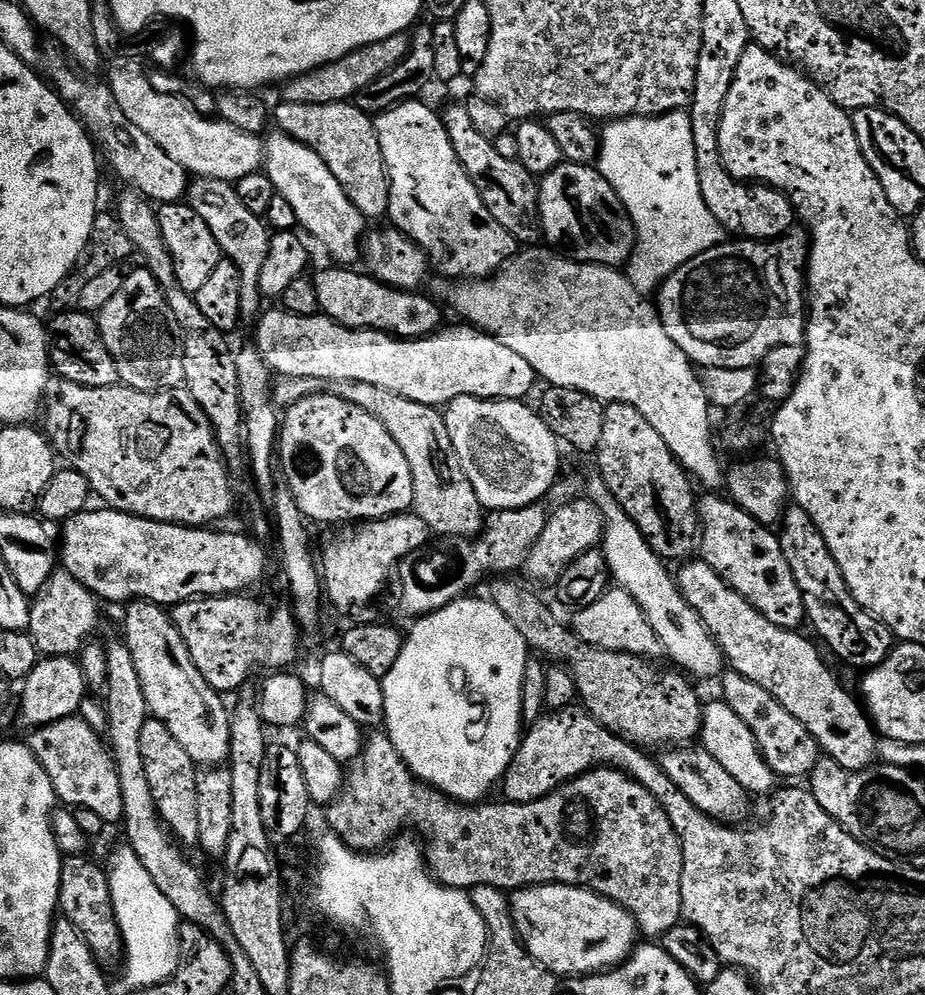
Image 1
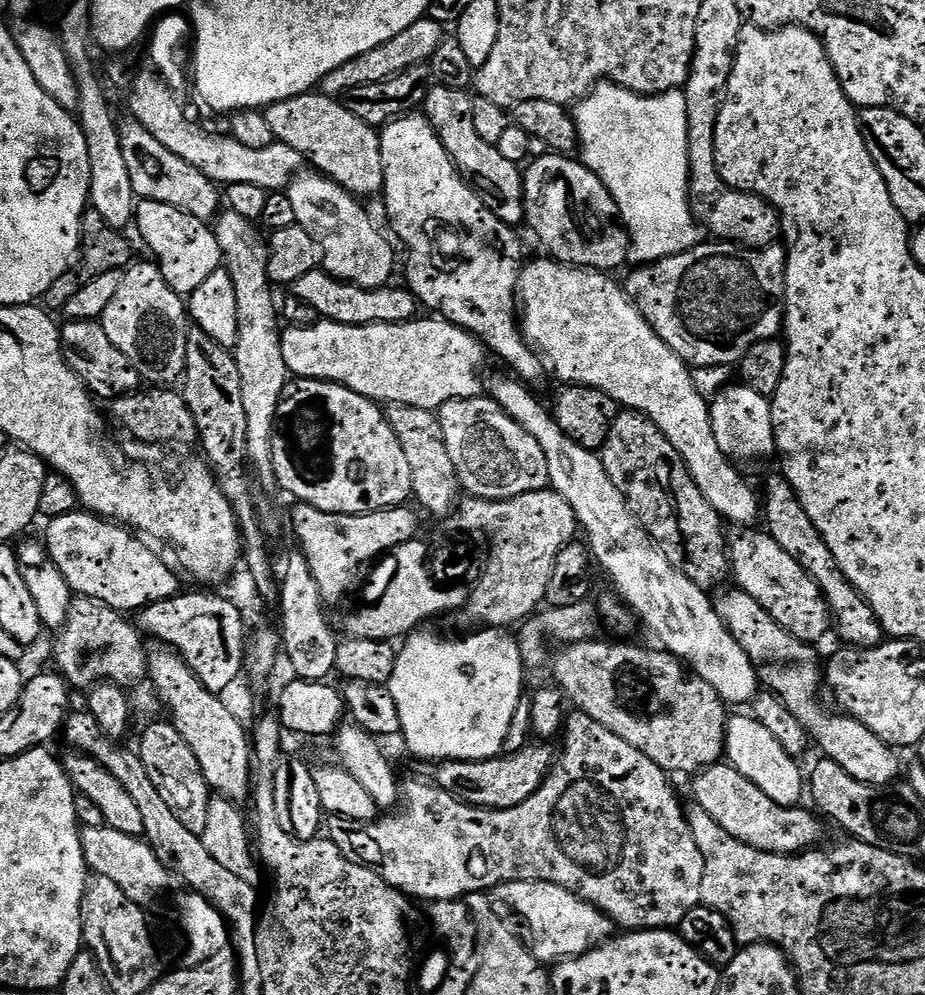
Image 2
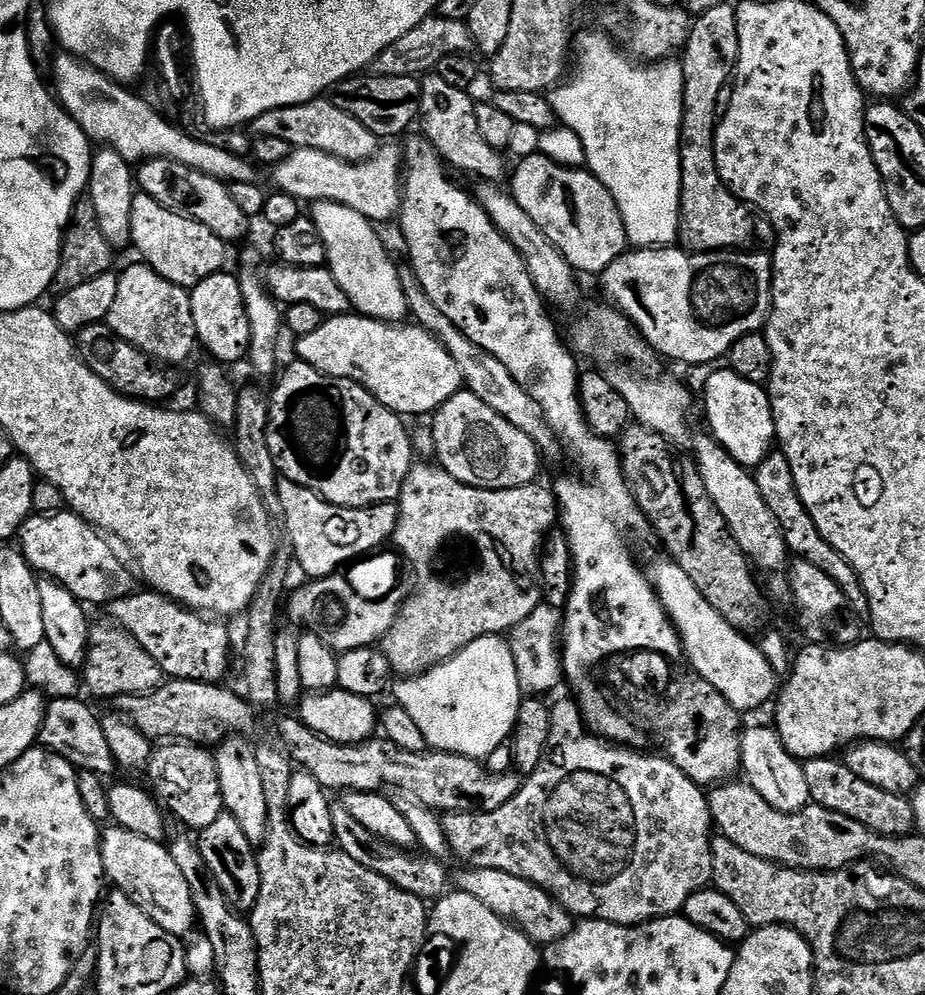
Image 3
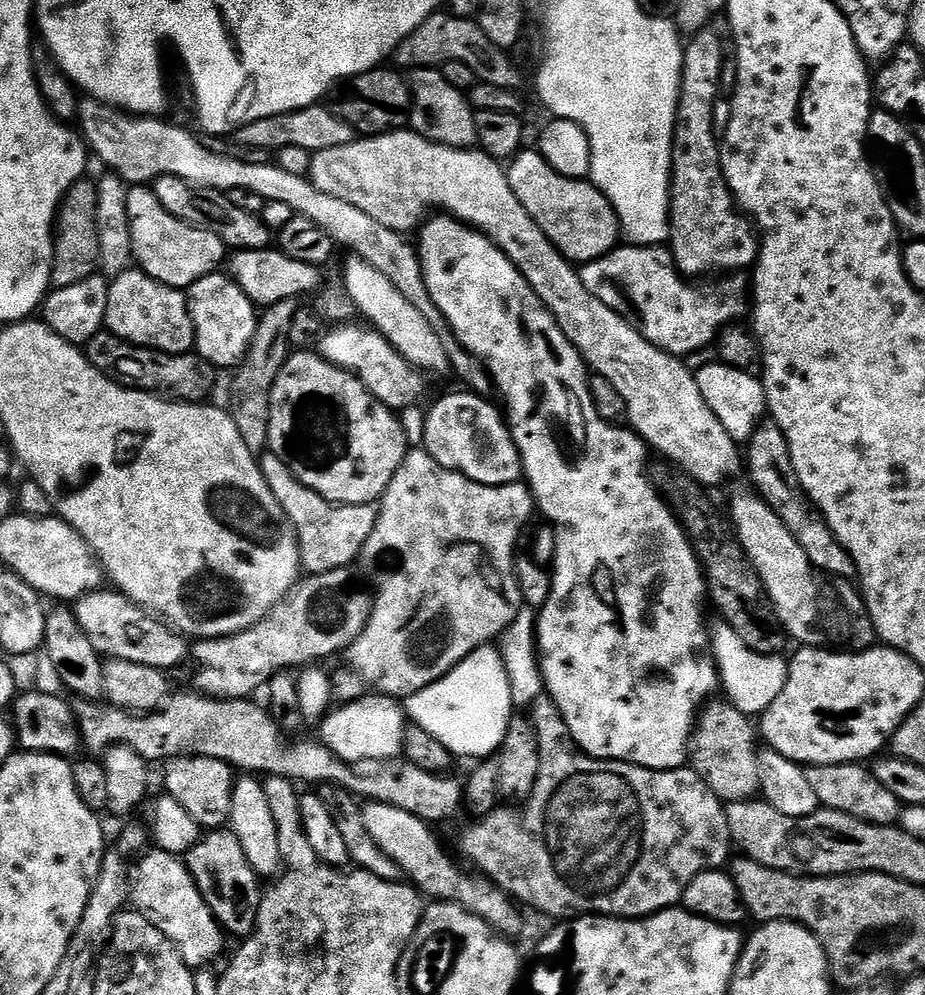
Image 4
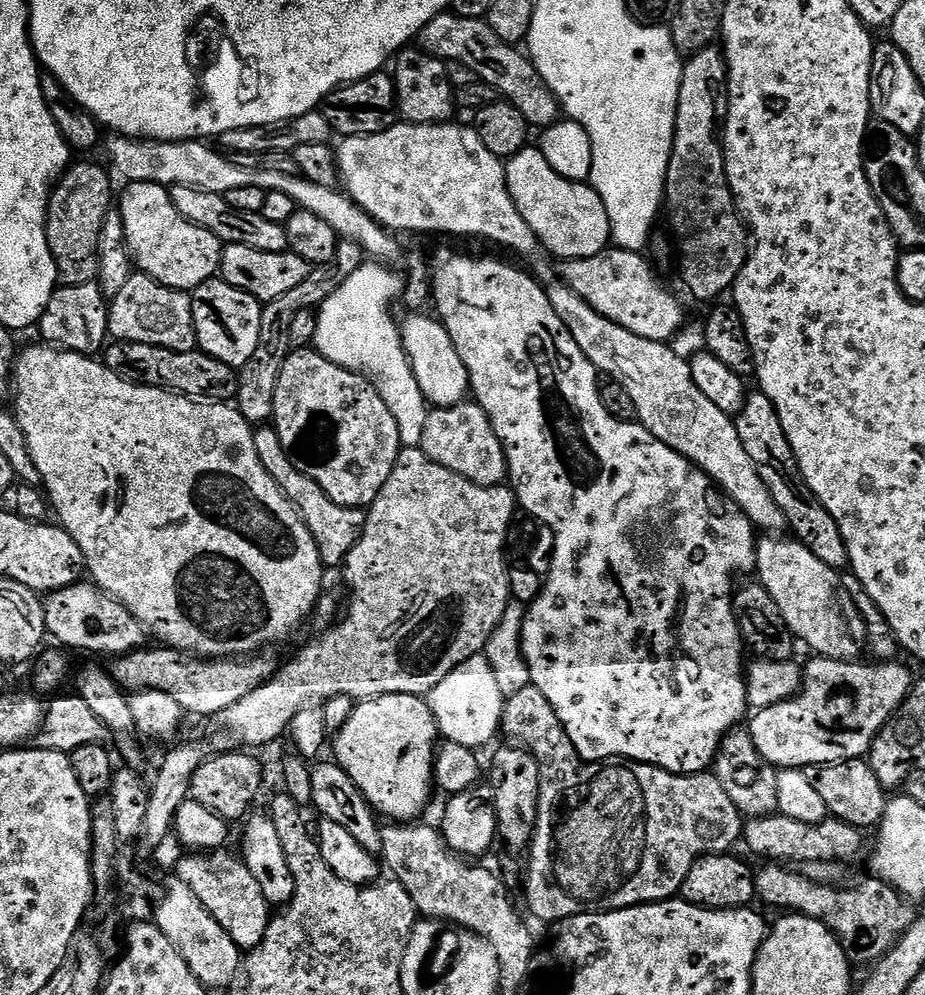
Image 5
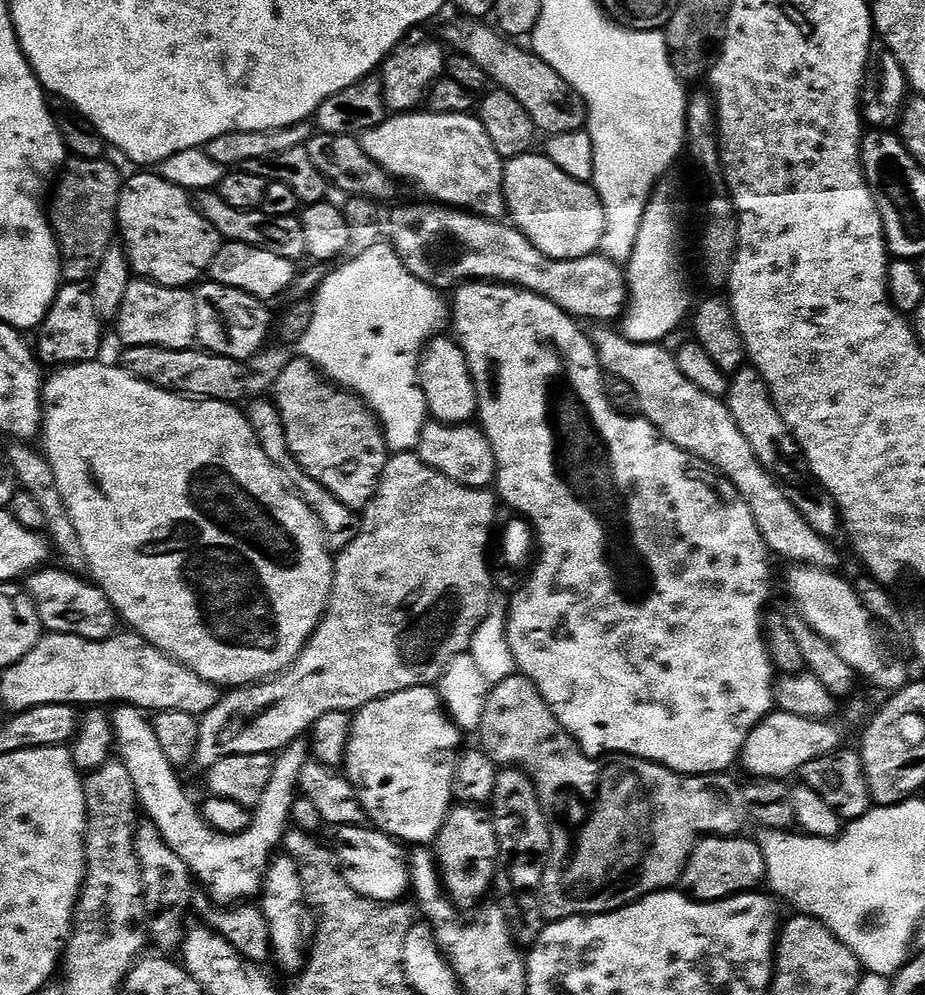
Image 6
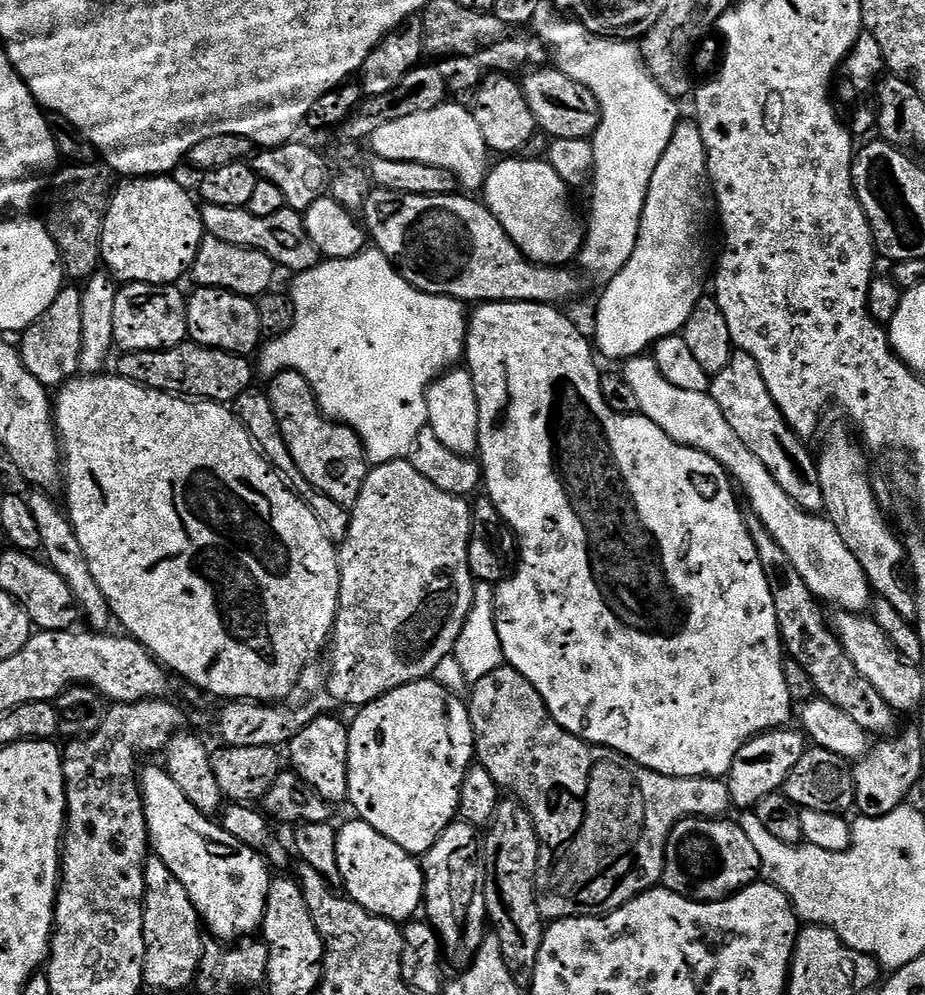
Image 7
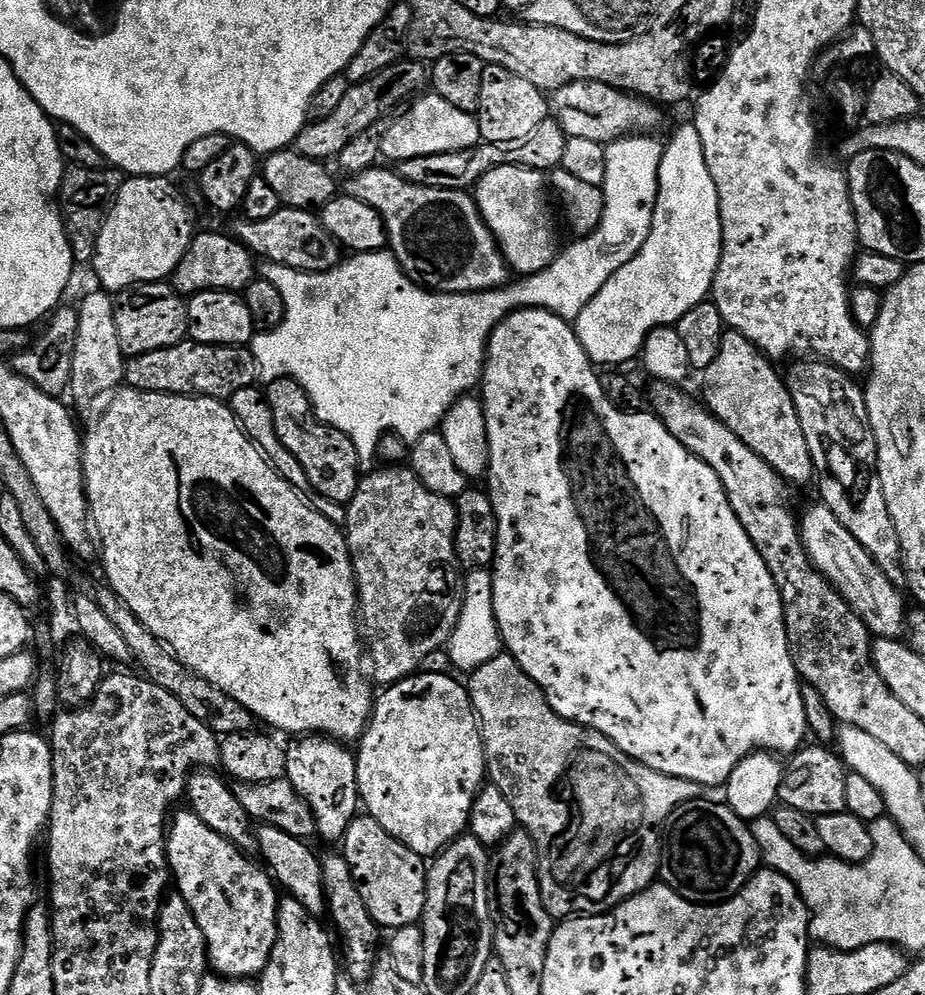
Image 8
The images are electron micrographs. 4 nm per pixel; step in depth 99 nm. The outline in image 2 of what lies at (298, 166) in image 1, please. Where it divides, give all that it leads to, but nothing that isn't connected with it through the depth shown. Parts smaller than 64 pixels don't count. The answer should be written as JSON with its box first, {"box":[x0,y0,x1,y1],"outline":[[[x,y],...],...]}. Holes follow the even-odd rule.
{"box":[286,170,396,288],"outline":[[[304,170],[293,176],[286,191],[294,205],[297,224],[302,230],[311,232],[320,243],[323,271],[360,288],[382,288],[391,281],[388,279],[396,268],[393,241],[388,241],[376,229],[375,222],[368,217],[357,197],[315,170]]]}

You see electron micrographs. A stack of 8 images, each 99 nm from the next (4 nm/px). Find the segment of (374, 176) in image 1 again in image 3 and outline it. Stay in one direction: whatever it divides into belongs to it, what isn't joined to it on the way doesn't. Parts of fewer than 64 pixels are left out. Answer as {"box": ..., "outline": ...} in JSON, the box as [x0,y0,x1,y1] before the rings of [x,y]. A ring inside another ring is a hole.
{"box":[250,98,378,164],"outline":[[[328,98],[266,110],[266,114],[258,114],[258,118],[252,120],[250,128],[256,131],[257,137],[282,138],[282,142],[290,142],[293,148],[322,150],[339,160],[349,160],[352,164],[369,160],[378,147],[378,137],[370,134],[370,130],[366,130],[358,118],[350,118],[346,110],[338,110],[338,106],[334,106]]]}

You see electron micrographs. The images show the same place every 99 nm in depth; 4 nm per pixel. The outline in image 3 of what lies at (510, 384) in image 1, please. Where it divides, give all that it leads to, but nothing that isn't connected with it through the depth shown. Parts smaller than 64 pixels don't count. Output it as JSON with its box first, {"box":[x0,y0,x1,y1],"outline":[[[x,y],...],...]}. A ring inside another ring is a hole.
{"box":[295,314,464,418],"outline":[[[341,314],[325,319],[314,334],[306,334],[295,341],[296,353],[299,359],[305,360],[314,370],[326,373],[334,378],[346,378],[361,384],[375,400],[401,418],[408,416],[424,416],[435,413],[454,394],[464,388],[462,370],[454,363],[454,358],[429,334],[425,328],[411,326],[403,328],[403,323],[385,324],[383,320],[371,320],[368,316],[359,314]]]}

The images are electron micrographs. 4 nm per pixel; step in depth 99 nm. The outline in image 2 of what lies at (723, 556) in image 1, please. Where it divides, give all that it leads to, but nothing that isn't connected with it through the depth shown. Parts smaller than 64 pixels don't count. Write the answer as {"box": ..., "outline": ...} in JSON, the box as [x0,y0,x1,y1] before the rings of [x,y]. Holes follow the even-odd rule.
{"box":[730,530,833,645],"outline":[[[744,530],[741,536],[732,536],[730,540],[730,572],[736,576],[735,587],[739,591],[750,594],[782,630],[789,632],[794,638],[798,638],[804,644],[815,645],[816,640],[823,638],[833,627],[832,614],[828,610],[828,603],[814,578],[774,542],[767,531],[752,532],[756,530]]]}

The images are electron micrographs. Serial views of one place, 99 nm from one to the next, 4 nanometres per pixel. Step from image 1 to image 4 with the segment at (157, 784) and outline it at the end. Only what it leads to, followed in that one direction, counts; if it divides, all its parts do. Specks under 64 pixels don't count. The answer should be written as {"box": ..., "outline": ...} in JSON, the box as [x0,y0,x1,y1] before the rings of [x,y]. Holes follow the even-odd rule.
{"box":[164,756,237,830],"outline":[[[179,756],[177,760],[167,761],[164,768],[164,789],[169,796],[173,796],[200,823],[201,829],[220,830],[232,818],[232,791],[237,782],[232,765],[222,762],[218,758],[202,758],[201,756]]]}

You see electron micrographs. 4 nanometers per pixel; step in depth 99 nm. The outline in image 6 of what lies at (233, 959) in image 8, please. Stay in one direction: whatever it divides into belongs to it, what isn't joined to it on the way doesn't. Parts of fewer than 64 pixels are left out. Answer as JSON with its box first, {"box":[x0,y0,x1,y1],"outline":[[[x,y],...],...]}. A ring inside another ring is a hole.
{"box":[110,706,310,906],"outline":[[[120,706],[111,713],[110,719],[114,748],[126,766],[130,788],[139,807],[142,812],[144,807],[144,812],[148,815],[145,817],[151,824],[158,826],[170,850],[174,850],[174,854],[186,862],[193,877],[199,883],[200,880],[204,883],[201,884],[203,891],[217,904],[225,906],[235,906],[259,897],[264,886],[264,873],[274,853],[281,847],[285,832],[290,828],[292,804],[298,798],[300,771],[310,759],[309,741],[304,738],[295,740],[275,757],[272,781],[270,786],[266,786],[266,794],[262,794],[256,803],[251,824],[237,836],[228,836],[211,828],[205,822],[201,809],[192,805],[192,800],[184,793],[184,784],[176,773],[179,772],[177,765],[172,764],[166,754],[162,754],[153,721],[141,709]]]}

